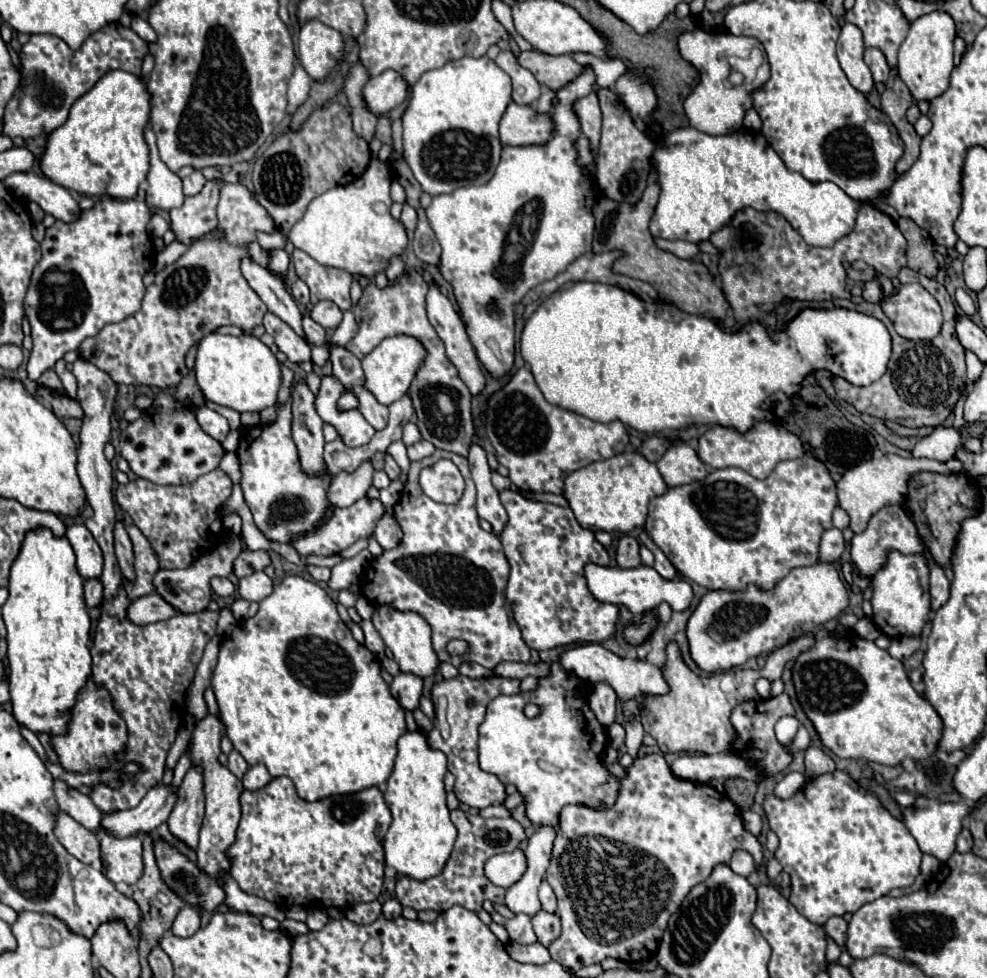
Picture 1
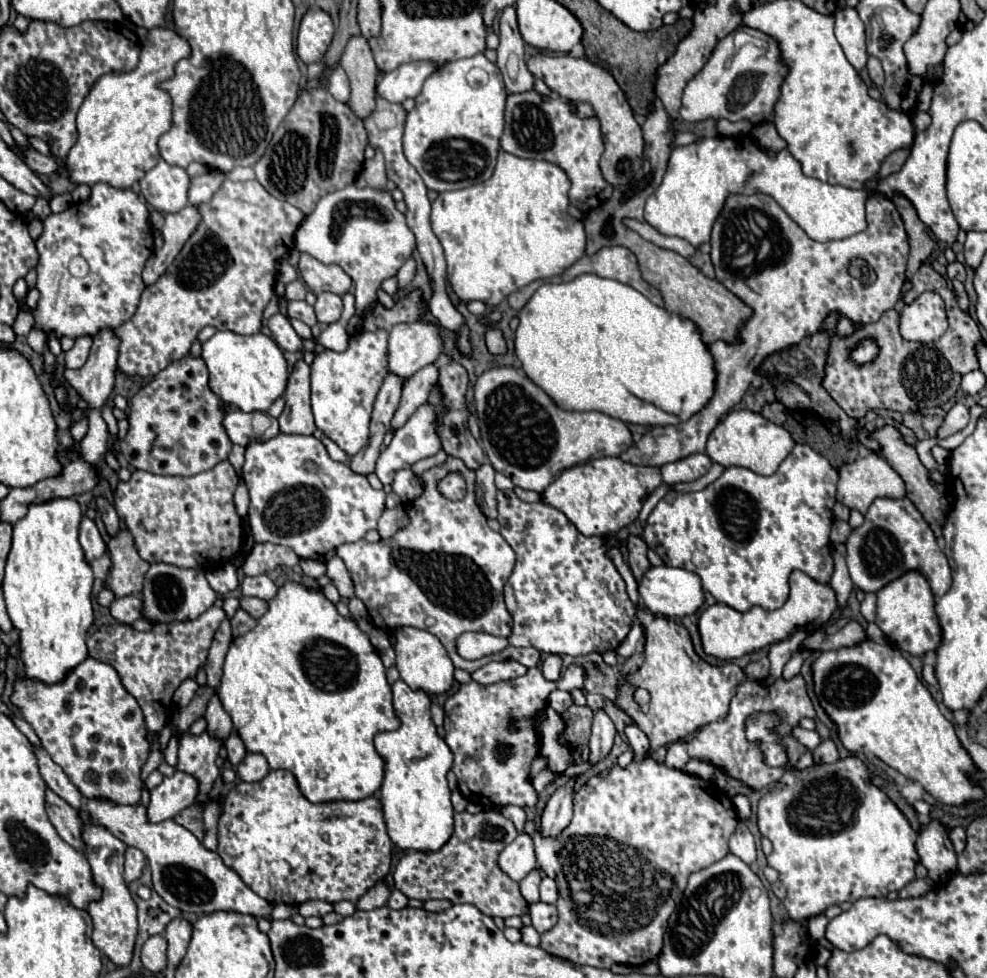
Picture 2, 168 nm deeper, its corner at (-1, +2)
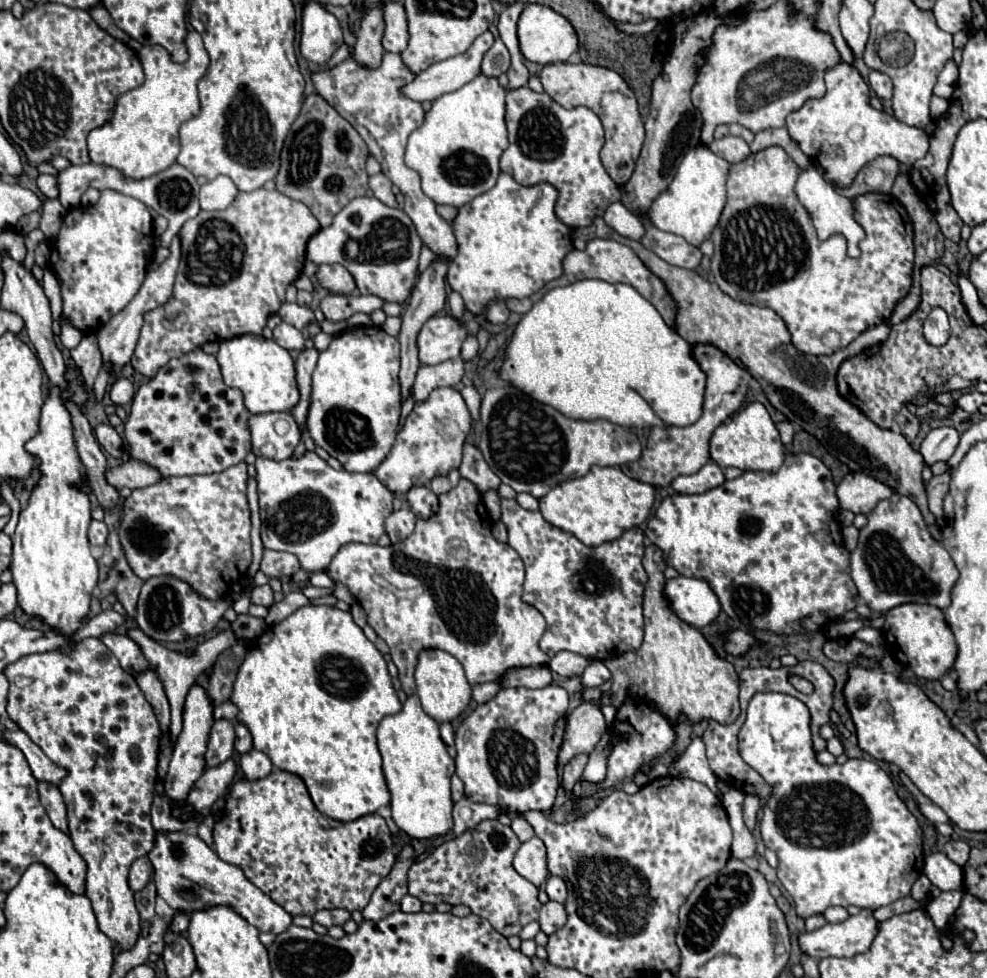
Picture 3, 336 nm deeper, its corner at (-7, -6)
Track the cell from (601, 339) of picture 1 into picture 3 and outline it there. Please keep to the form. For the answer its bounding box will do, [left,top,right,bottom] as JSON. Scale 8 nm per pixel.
[499,279,705,429]

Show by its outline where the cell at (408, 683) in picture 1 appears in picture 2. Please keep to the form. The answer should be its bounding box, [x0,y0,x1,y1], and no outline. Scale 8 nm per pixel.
[375,679,453,853]

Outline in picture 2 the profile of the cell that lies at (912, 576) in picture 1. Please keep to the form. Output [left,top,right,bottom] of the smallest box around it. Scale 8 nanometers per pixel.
[877,571,941,655]

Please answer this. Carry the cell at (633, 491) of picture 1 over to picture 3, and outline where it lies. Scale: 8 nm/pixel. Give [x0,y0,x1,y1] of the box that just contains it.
[539,465,655,545]

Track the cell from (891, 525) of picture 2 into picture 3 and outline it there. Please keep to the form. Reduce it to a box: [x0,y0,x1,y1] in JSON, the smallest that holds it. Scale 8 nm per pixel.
[851,493,959,613]

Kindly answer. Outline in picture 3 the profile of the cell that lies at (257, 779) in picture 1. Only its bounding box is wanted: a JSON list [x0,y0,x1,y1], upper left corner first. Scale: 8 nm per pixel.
[241,749,273,781]

